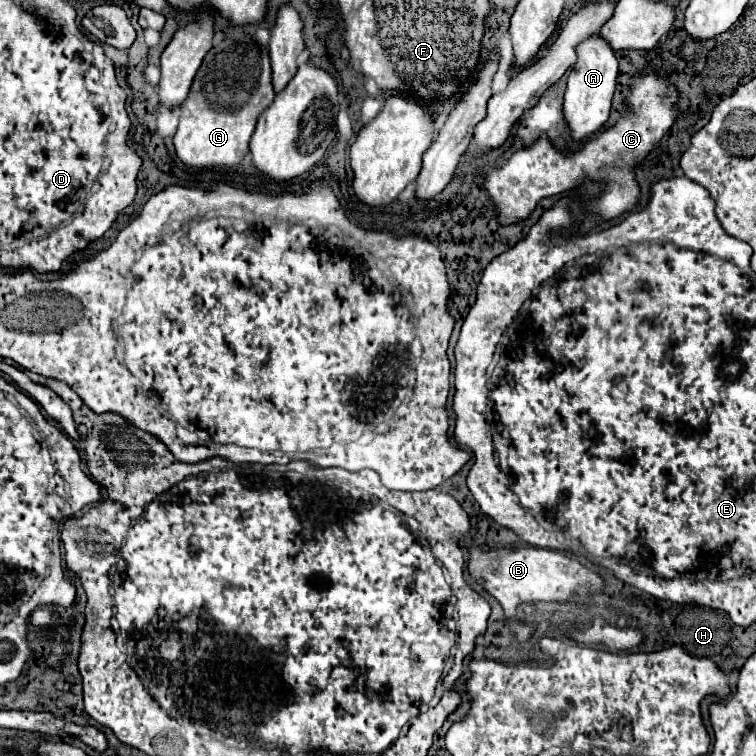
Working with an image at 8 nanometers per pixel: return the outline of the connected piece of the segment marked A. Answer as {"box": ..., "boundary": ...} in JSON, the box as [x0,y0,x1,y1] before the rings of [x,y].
{"box":[564,34,618,140],"boundary":[[[592,34],[584,42],[580,42],[576,46],[576,54],[578,54],[578,60],[566,80],[568,86],[566,86],[566,96],[564,96],[564,116],[572,130],[572,138],[582,140],[598,132],[602,124],[608,120],[610,102],[616,90],[618,60],[610,44],[606,44],[606,40],[598,34]]]}

